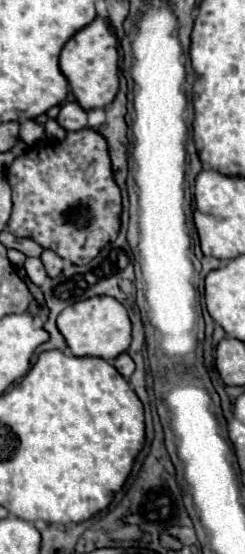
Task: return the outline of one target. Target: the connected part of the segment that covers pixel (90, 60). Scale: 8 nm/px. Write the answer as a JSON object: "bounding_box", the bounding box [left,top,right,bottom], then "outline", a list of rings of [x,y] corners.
{"bounding_box":[60,17,118,111],"outline":[[[96,17],[90,25],[80,29],[60,53],[60,71],[64,73],[78,105],[84,111],[106,109],[118,91],[118,49],[112,29]]]}

